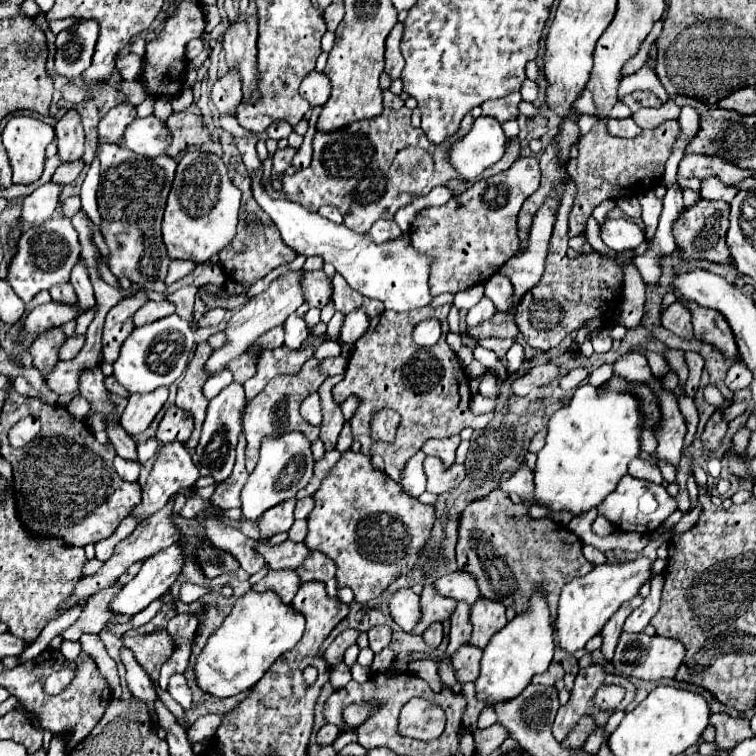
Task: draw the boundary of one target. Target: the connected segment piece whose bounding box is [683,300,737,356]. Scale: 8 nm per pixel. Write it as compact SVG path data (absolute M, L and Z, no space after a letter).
M683 300L683 304L693 314L693 328L697 340L719 348L725 356L737 356L737 344L735 338L731 338L733 334L729 330L729 324L717 310L707 310L701 308L697 302L687 302L687 300Z

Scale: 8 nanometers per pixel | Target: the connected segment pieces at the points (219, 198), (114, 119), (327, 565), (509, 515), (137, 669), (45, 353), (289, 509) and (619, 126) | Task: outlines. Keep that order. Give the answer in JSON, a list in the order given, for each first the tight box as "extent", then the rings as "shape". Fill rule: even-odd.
[{"extent":[161,150,241,264],"shape":[[[187,150],[179,160],[161,224],[161,236],[169,258],[201,264],[219,254],[235,236],[239,202],[241,190],[229,180],[227,166],[221,158],[201,150]]]},{"extent":[97,104,137,146],"shape":[[[129,104],[113,106],[97,126],[99,144],[117,144],[119,146],[123,142],[123,132],[125,132],[127,124],[131,124],[135,116],[137,116],[135,108],[131,108]]]},{"extent":[297,552,335,582],"shape":[[[311,552],[297,568],[301,582],[327,582],[335,576],[335,564],[321,552]]]},{"extent":[459,490,593,614],"shape":[[[493,490],[485,500],[469,504],[459,520],[459,570],[475,576],[483,598],[501,602],[505,608],[513,608],[515,614],[527,610],[535,590],[545,592],[549,606],[557,604],[563,584],[575,576],[585,576],[593,568],[581,554],[579,538],[573,532],[549,518],[529,518],[527,506],[531,506],[527,500],[515,504],[505,492]]]},{"extent":[121,648,157,708],"shape":[[[123,648],[121,650],[121,660],[123,664],[127,666],[127,684],[129,684],[129,690],[135,698],[139,698],[141,702],[145,702],[147,706],[153,708],[153,702],[157,698],[157,692],[155,692],[155,686],[151,682],[151,678],[145,674],[145,670],[133,660],[133,654],[131,650]]]},{"extent":[29,328,65,372],"shape":[[[53,328],[49,334],[39,334],[33,344],[29,344],[29,354],[33,356],[33,366],[39,372],[47,372],[57,362],[57,350],[65,342],[65,334],[59,328]]]},{"extent":[257,500,295,542],"shape":[[[287,500],[283,504],[273,506],[271,510],[267,510],[257,522],[259,538],[263,542],[267,542],[275,534],[289,532],[291,524],[293,524],[293,508],[295,508],[295,500]]]},{"extent":[609,118,641,138],"shape":[[[623,118],[623,120],[609,120],[609,132],[619,138],[635,138],[641,134],[641,128],[635,124],[633,118]]]}]

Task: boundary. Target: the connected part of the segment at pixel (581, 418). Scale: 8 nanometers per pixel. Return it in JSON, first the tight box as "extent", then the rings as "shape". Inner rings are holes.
{"extent":[535,384,643,518],"shape":[[[581,384],[569,406],[559,408],[549,420],[547,444],[537,452],[535,462],[535,504],[545,506],[549,512],[569,512],[573,518],[597,508],[617,482],[627,474],[629,460],[639,456],[639,432],[643,414],[639,400],[629,392],[603,392],[591,384]]]}

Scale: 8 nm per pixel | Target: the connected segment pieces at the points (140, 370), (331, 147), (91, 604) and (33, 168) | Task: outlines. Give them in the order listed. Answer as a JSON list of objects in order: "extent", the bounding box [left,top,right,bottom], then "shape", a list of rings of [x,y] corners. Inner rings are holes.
[{"extent":[113,314,199,394],"shape":[[[171,314],[167,318],[155,320],[151,324],[145,324],[141,328],[135,328],[131,336],[123,342],[119,360],[113,364],[115,368],[115,380],[131,394],[147,394],[153,392],[159,386],[171,386],[185,370],[189,350],[193,344],[197,344],[199,334],[193,332],[189,322],[179,318],[177,314]],[[175,334],[175,336],[171,336]],[[163,366],[163,374],[161,374]]]},{"extent":[281,106,463,232],"shape":[[[403,106],[401,110],[385,108],[381,116],[373,120],[353,122],[351,126],[337,132],[317,132],[313,138],[313,162],[309,168],[299,170],[297,174],[284,176],[281,180],[281,192],[291,202],[299,202],[311,212],[317,212],[321,206],[331,204],[337,206],[345,218],[345,226],[355,232],[369,232],[371,224],[379,218],[393,218],[399,208],[409,204],[415,196],[407,192],[399,192],[389,182],[387,170],[395,158],[395,154],[407,146],[425,148],[435,160],[435,178],[423,190],[423,194],[431,192],[435,186],[447,186],[451,178],[463,180],[457,170],[449,162],[449,144],[435,146],[423,134],[421,128],[411,126],[411,110]]]},{"extent":[59,584,121,641],"shape":[[[113,584],[111,588],[107,588],[103,594],[97,594],[95,598],[88,600],[87,605],[83,608],[81,616],[77,618],[75,624],[71,624],[67,630],[63,630],[59,636],[63,640],[78,641],[81,634],[98,634],[104,627],[105,622],[111,618],[109,614],[109,600],[119,592],[121,588],[117,584]]]},{"extent":[3,116,55,184],"shape":[[[13,116],[3,130],[3,144],[13,168],[13,184],[31,184],[41,178],[45,148],[55,138],[53,126],[29,116]]]}]

